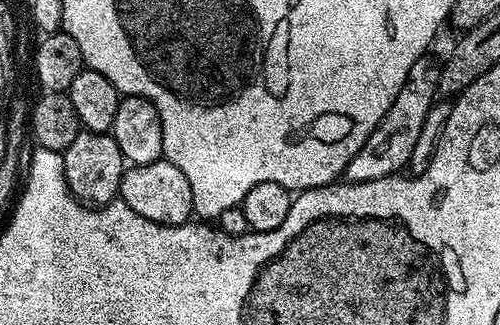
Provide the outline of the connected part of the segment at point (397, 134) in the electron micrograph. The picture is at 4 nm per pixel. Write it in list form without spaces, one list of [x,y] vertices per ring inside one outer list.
[[[430,54],[421,56],[413,61],[413,69],[409,69],[409,77],[405,77],[405,85],[401,85],[401,93],[393,97],[393,105],[389,105],[389,113],[381,117],[377,129],[369,133],[365,145],[349,161],[345,172],[348,183],[364,183],[365,181],[377,181],[390,175],[400,174],[408,166],[410,153],[417,144],[417,137],[421,134],[425,125],[426,114],[437,102],[439,95],[439,69],[440,60],[431,59]]]

